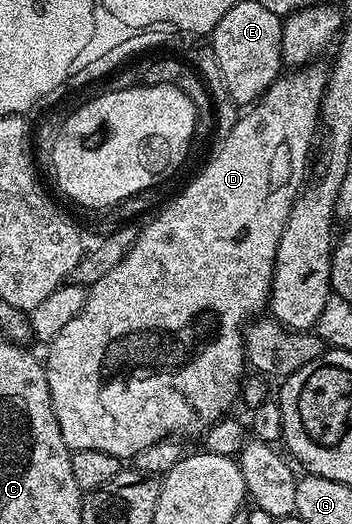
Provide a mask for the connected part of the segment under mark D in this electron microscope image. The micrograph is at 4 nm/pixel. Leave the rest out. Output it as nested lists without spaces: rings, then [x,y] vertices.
[[[309,64],[299,68],[289,69],[287,72],[281,73],[274,84],[270,84],[270,88],[255,102],[255,104],[243,111],[244,114],[232,127],[228,130],[228,135],[221,140],[216,146],[216,151],[208,158],[208,163],[200,170],[200,175],[161,212],[157,218],[152,218],[143,227],[139,227],[134,244],[130,248],[130,252],[126,252],[126,256],[118,263],[114,264],[114,268],[110,268],[110,272],[106,272],[106,276],[102,276],[102,280],[98,280],[94,285],[87,287],[84,296],[84,307],[80,314],[76,314],[70,324],[66,324],[66,328],[62,328],[62,332],[58,332],[50,340],[52,346],[48,350],[48,358],[46,357],[46,369],[48,372],[48,387],[50,388],[50,400],[54,408],[54,416],[58,420],[58,428],[62,432],[62,440],[68,445],[68,449],[85,450],[86,448],[95,448],[97,452],[110,452],[110,456],[121,460],[130,460],[138,452],[142,452],[142,448],[150,448],[150,444],[154,444],[163,438],[171,438],[173,436],[181,436],[180,434],[196,434],[203,435],[208,427],[219,422],[221,418],[229,413],[228,409],[232,406],[232,401],[236,398],[236,393],[240,390],[240,377],[246,371],[246,363],[244,360],[244,327],[249,321],[255,319],[267,307],[268,296],[272,293],[272,273],[274,272],[274,260],[276,259],[276,249],[278,248],[278,240],[282,240],[282,232],[284,225],[288,219],[288,214],[292,211],[292,205],[296,202],[296,195],[302,189],[302,183],[305,181],[304,169],[308,166],[308,153],[312,150],[312,137],[317,137],[318,123],[320,122],[320,105],[324,99],[324,89],[328,87],[329,71],[320,67],[320,64]]]

